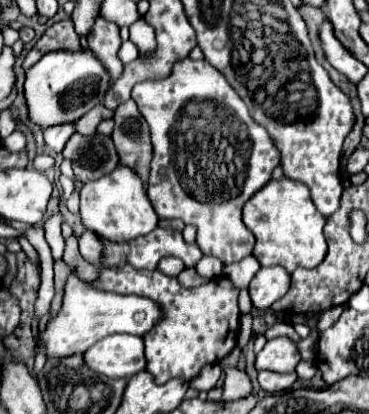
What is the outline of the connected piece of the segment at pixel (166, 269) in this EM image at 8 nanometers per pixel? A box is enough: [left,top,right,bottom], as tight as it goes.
[158,257,184,277]

